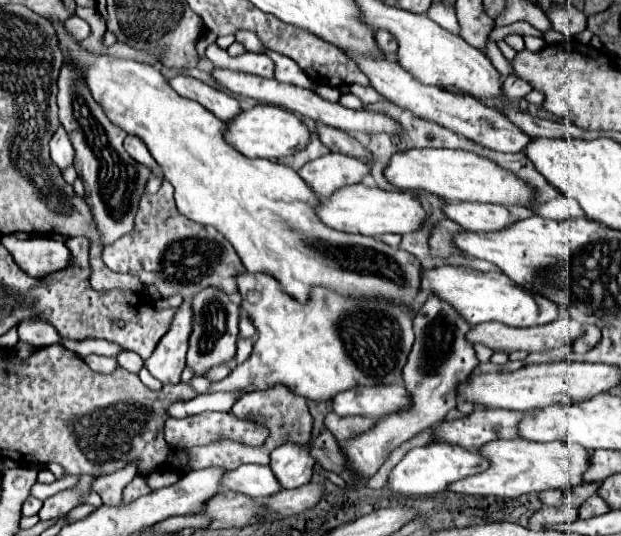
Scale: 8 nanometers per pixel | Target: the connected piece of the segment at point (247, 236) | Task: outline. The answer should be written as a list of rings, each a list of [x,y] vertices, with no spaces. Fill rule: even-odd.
[[[51,22],[55,26],[61,52],[65,56],[71,56],[73,68],[81,74],[83,82],[87,84],[95,102],[103,108],[105,116],[127,134],[137,136],[145,142],[151,156],[161,166],[165,180],[169,180],[175,188],[177,210],[197,224],[217,228],[233,244],[247,272],[267,272],[275,276],[281,288],[287,294],[295,296],[299,302],[305,302],[309,298],[311,286],[321,284],[343,296],[381,296],[393,302],[407,302],[411,308],[415,306],[413,300],[419,292],[421,264],[409,252],[391,248],[371,236],[337,232],[329,226],[323,226],[323,222],[313,212],[313,206],[317,202],[315,192],[307,188],[307,184],[293,168],[273,160],[251,160],[231,148],[223,140],[225,124],[197,102],[191,102],[189,98],[179,98],[179,94],[175,94],[175,90],[161,76],[161,72],[155,70],[151,64],[141,64],[125,58],[109,58],[107,54],[91,54],[79,44],[79,40],[75,40],[67,32],[63,22]]]

